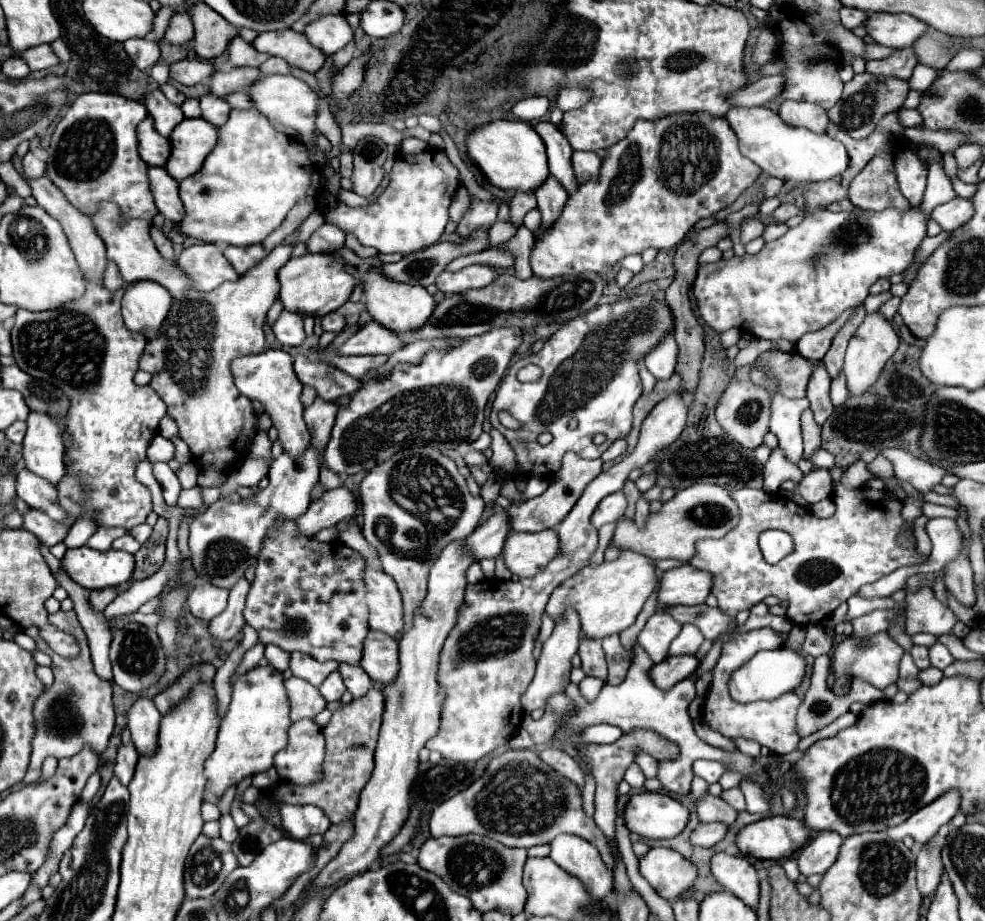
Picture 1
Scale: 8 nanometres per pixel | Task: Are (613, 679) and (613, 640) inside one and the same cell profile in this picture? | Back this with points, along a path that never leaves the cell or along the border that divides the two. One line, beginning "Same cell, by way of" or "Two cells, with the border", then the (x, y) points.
Same cell, by way of (618, 660)

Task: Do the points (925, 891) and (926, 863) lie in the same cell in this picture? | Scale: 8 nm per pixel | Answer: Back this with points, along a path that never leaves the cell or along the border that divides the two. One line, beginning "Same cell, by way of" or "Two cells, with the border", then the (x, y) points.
Same cell, by way of (930, 877)

